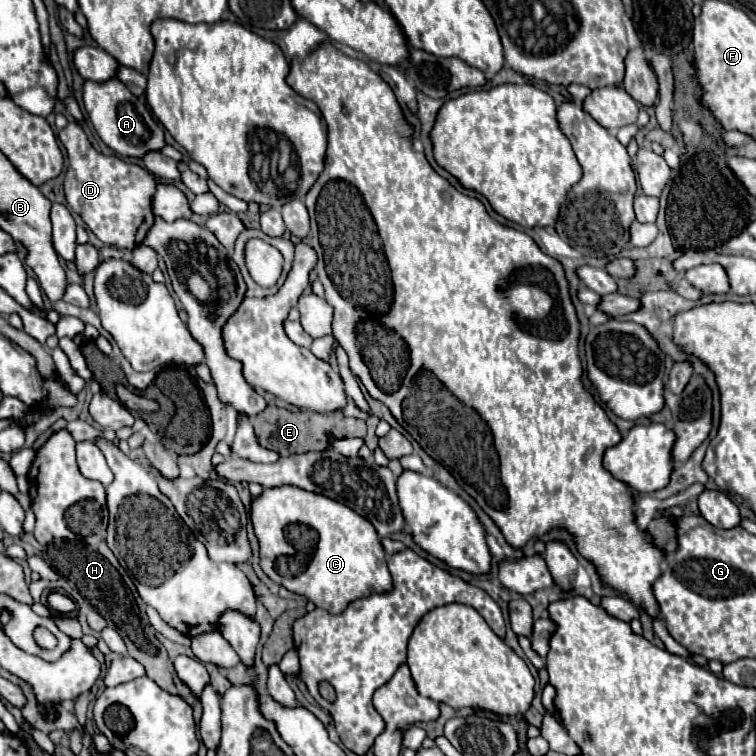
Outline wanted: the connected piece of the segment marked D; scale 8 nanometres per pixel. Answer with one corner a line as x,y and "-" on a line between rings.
69,122
65,128
61,128
59,140
63,142
69,158
69,168
63,184
69,206
107,246
135,250
153,226
151,198
157,188
155,176
139,164
131,164
117,156
103,156
101,152
97,152
87,140
87,134
79,122

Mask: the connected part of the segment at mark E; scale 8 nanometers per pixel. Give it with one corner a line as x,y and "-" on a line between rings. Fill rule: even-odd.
267,406
255,418
253,424
255,424
255,436
257,436
259,444
269,450
279,452
281,456
301,454
301,452
309,452
309,450
327,450
329,432
331,432
331,438
337,438
337,440
353,438
353,436
365,438
365,434
367,434
367,426
363,420
345,418
345,416
337,416
337,414
313,414
307,410
291,412
291,410
277,408
277,406

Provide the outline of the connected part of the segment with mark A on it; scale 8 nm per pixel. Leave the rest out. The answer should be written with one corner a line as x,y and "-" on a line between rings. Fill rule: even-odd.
111,78
109,82
85,82
83,86
83,102
85,110
99,134
99,138
117,154
127,156
127,158
137,158
145,156
145,152
155,152
165,148
165,130
159,126
155,116
151,114
149,106
141,102
137,96
133,96
121,80

